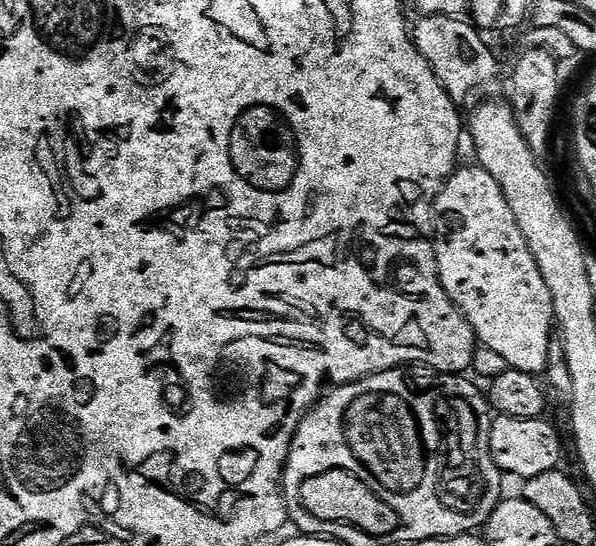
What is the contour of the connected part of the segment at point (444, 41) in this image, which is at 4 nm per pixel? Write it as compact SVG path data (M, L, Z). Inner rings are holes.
M426 16L412 21L411 35L419 54L427 58L435 78L443 82L443 90L458 106L465 106L468 100L476 101L480 92L485 92L497 80L501 68L497 56L489 49L484 35L468 19L455 16Z

